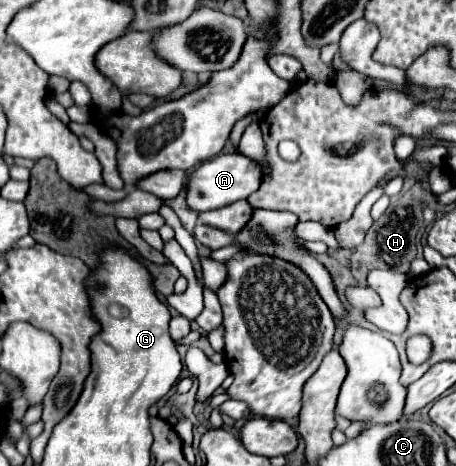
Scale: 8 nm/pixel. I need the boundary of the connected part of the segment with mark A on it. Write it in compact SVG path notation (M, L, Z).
M242 153L216 155L192 171L192 183L188 183L188 191L186 191L186 203L190 209L198 213L220 209L234 201L246 199L250 193L254 193L260 187L260 181L262 181L260 167L250 157Z

